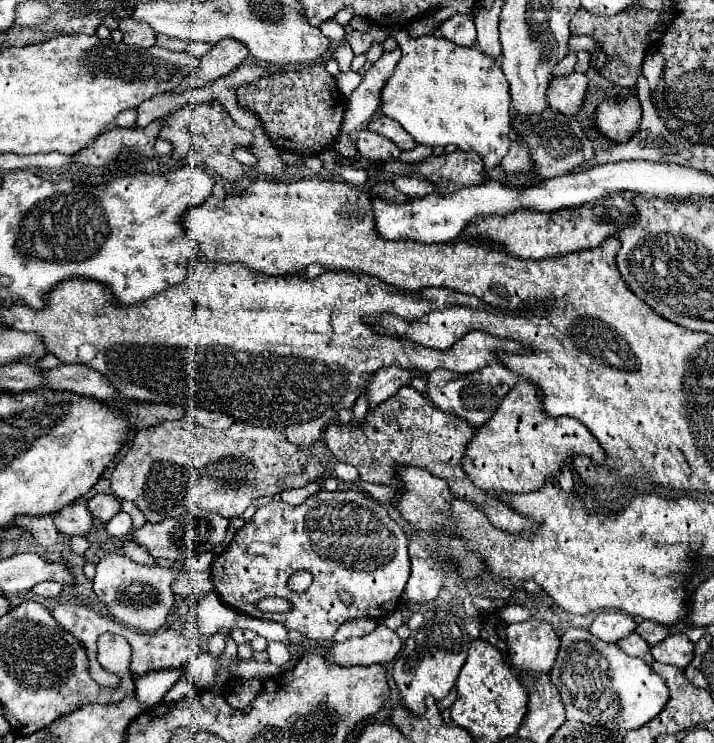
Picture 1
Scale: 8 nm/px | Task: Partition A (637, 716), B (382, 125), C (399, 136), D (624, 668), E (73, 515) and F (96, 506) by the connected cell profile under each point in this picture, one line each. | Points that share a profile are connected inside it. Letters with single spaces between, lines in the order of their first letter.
A D
B C
E
F

